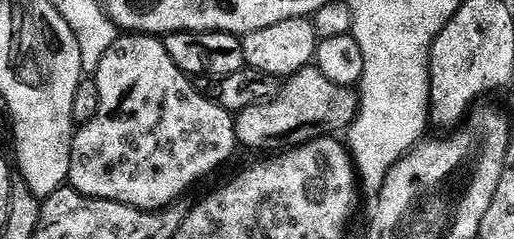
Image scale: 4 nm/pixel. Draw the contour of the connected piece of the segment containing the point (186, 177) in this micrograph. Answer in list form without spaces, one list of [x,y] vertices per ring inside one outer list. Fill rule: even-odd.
[[[121,34],[103,54],[95,73],[99,110],[91,122],[73,133],[68,187],[96,200],[110,200],[132,208],[156,210],[171,204],[188,184],[217,168],[239,148],[234,117],[216,99],[208,100],[186,72],[167,54],[164,39],[153,34]]]

